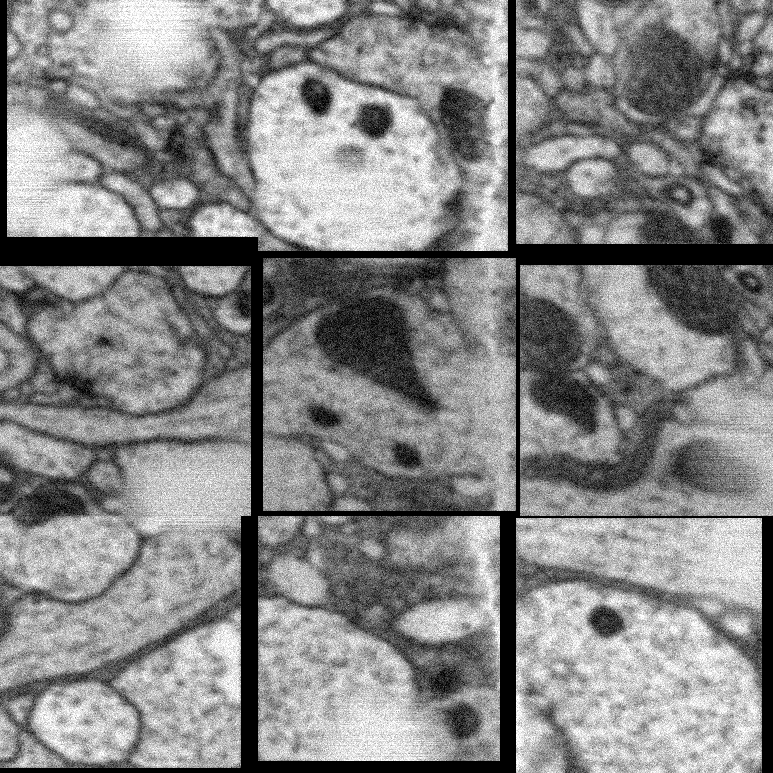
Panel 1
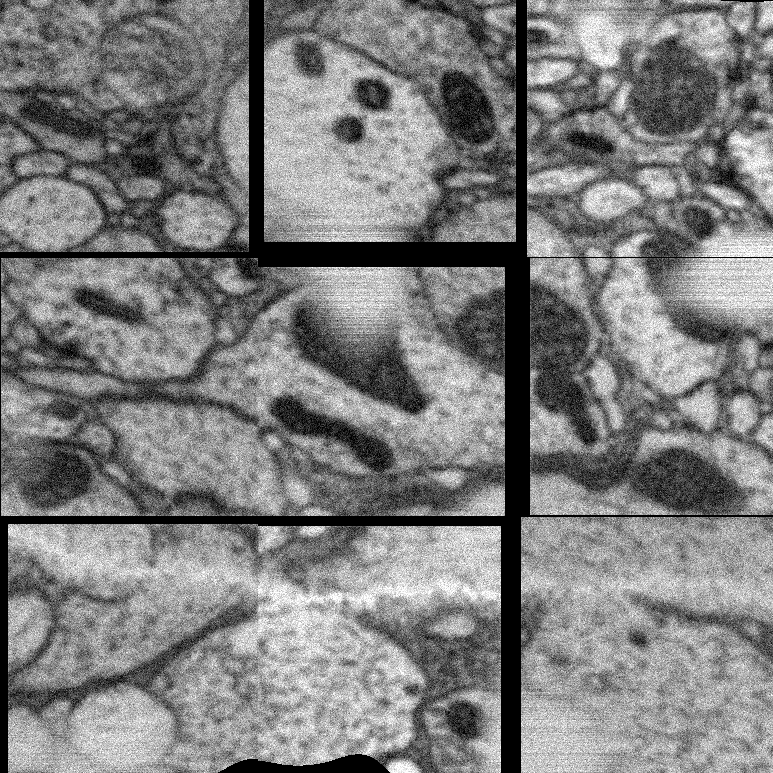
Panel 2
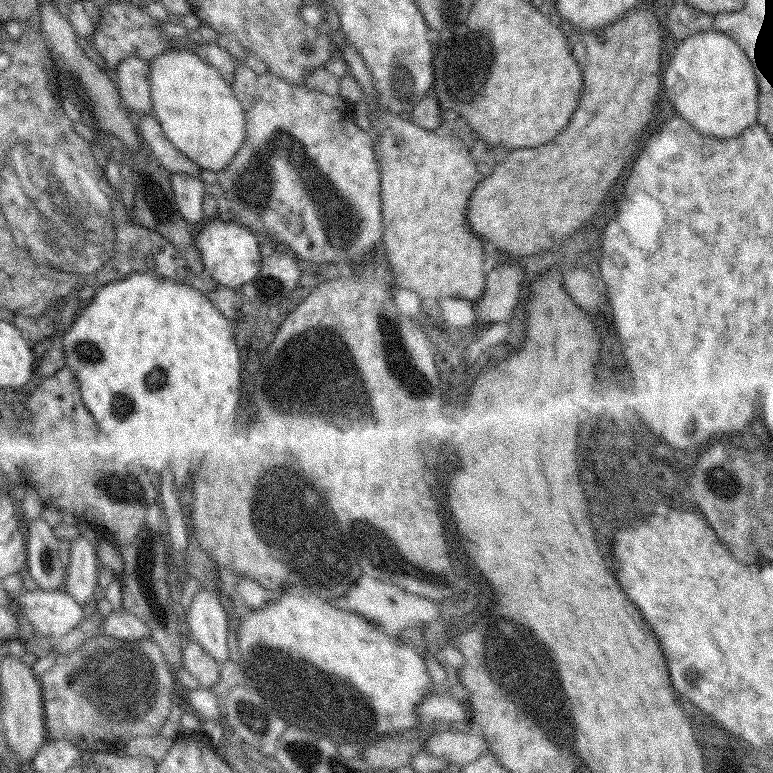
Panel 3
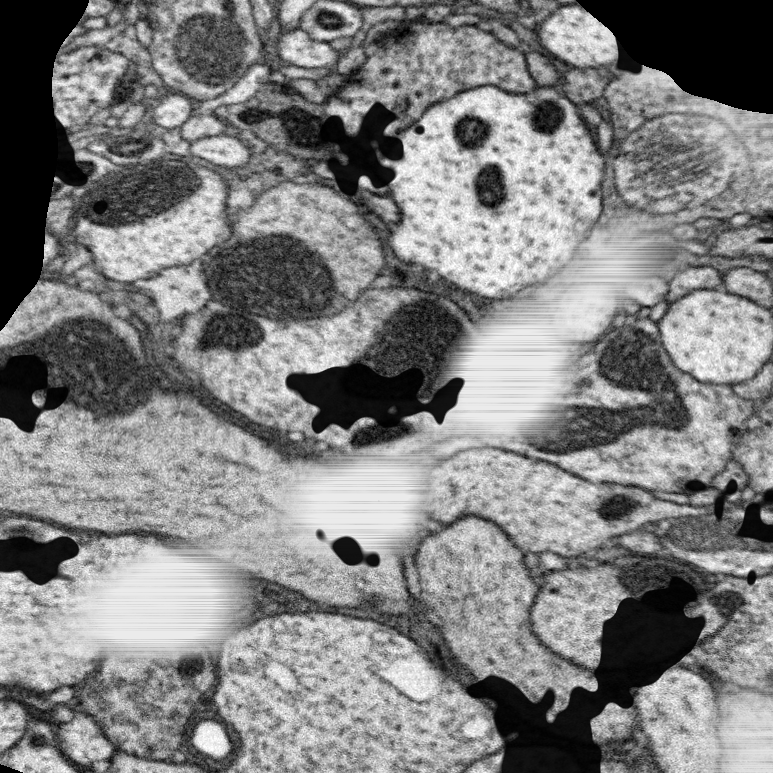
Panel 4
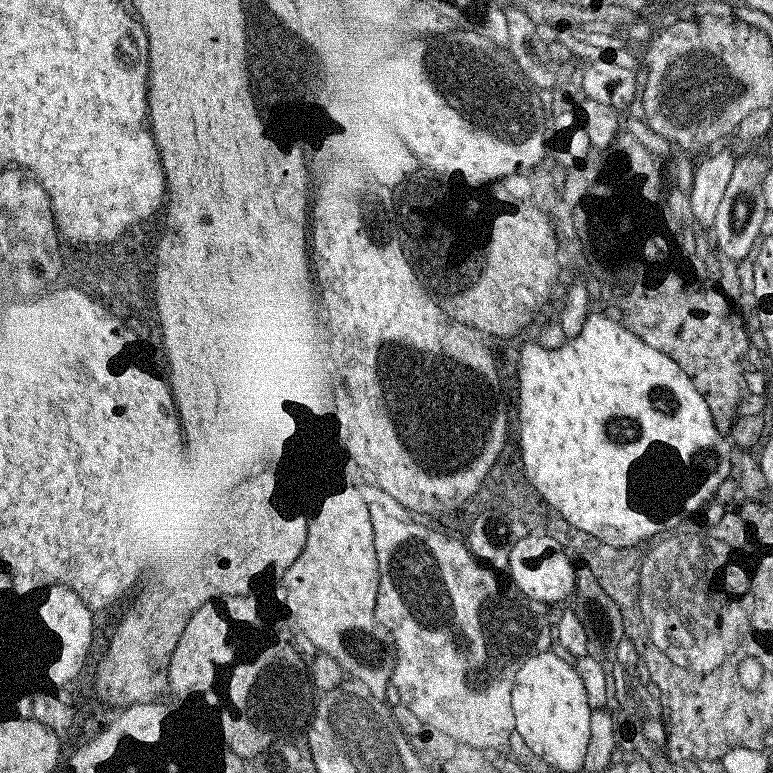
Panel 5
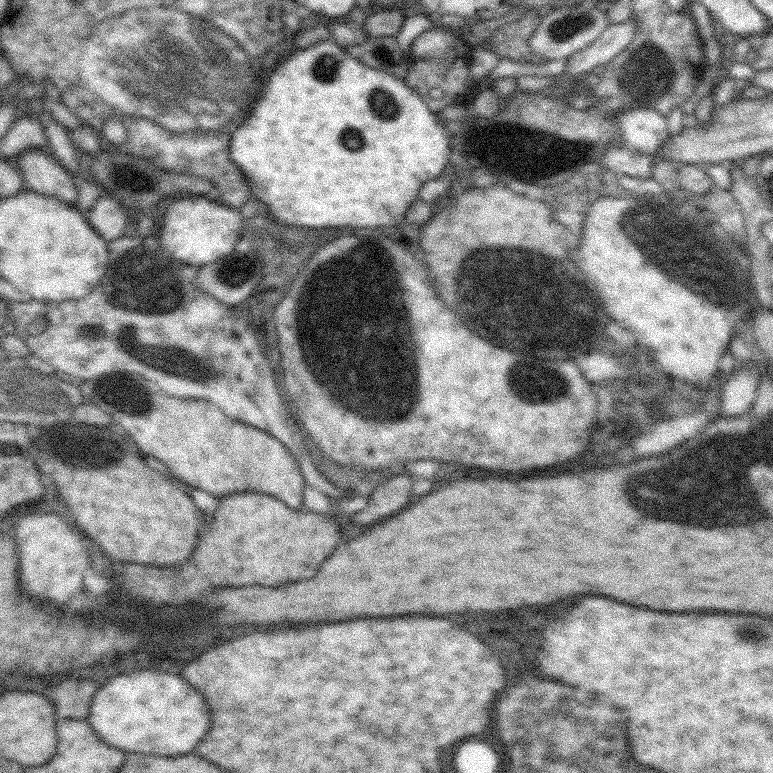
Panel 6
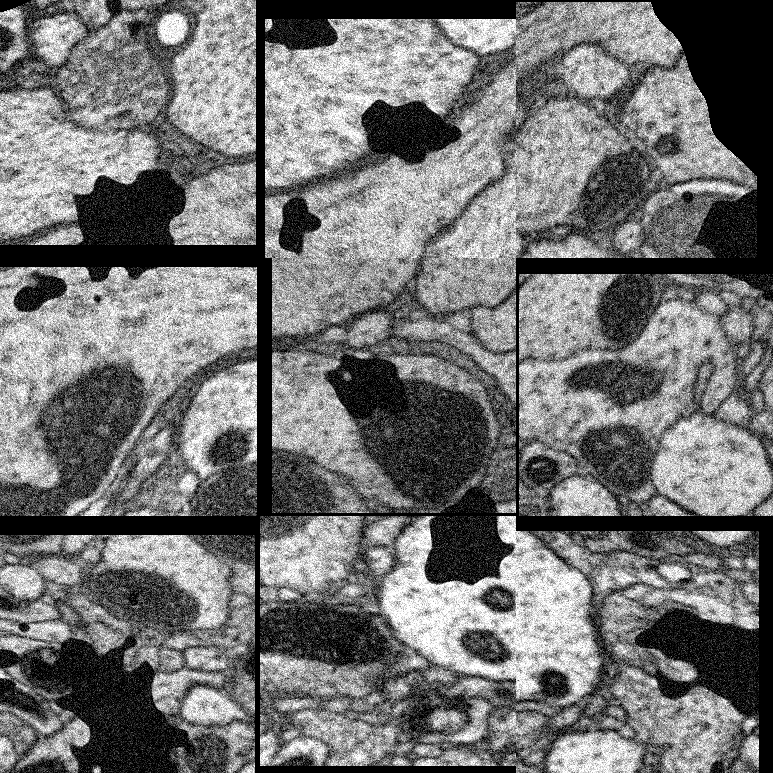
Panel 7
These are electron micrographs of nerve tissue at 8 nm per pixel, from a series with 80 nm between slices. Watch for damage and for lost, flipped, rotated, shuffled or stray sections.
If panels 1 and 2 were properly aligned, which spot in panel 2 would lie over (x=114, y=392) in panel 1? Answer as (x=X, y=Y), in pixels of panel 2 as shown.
(x=101, y=350)

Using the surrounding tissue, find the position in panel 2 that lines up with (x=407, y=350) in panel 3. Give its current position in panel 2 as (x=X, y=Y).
(x=331, y=441)

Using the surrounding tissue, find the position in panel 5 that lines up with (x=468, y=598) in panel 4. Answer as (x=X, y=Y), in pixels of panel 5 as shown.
(x=226, y=546)

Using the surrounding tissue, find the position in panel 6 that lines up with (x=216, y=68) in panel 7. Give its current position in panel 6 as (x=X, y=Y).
(x=439, y=699)

